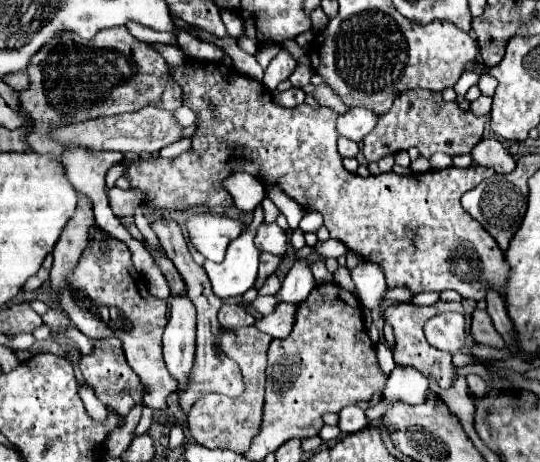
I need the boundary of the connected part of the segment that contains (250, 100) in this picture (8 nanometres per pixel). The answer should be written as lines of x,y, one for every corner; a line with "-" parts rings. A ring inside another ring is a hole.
186,57
182,67
170,65
170,75
182,87
182,105
190,107
196,113
198,125
192,135
190,153
180,153
178,157
150,157
150,159
134,159
122,161
126,165
124,177
130,181
134,191
142,191
142,203
154,209
168,211
186,211
190,207
222,207
228,209
234,205
230,193
224,189
224,181
232,173
248,173
260,179
264,185
276,185
290,199
302,205
308,211
320,211
324,215
324,225
330,231
332,239
342,241
350,251
358,253
364,261
376,263
382,267
388,287
406,287
412,295
424,291
458,291
462,297
480,301
486,297
486,289
494,287
504,293
508,281
508,265
504,261
502,249
498,243
470,213
460,205
462,193
474,189
488,175
494,175
488,167
446,167
446,169
430,169
426,173
412,175
396,175
396,173
380,173
360,177
344,169
342,159
336,149
336,119
338,115
326,107
312,109
302,103
294,109
280,107
272,101
270,91
256,79
246,77
236,71
232,65
210,63

